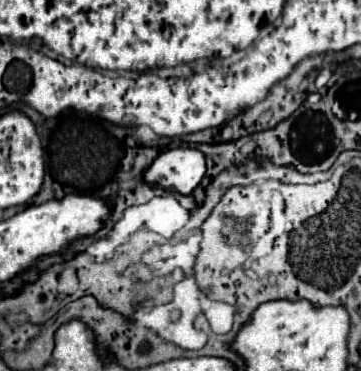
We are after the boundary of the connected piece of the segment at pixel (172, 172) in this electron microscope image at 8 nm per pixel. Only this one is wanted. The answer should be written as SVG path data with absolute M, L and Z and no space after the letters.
M174 148L162 152L144 172L148 186L192 196L206 176L206 156L197 148Z

